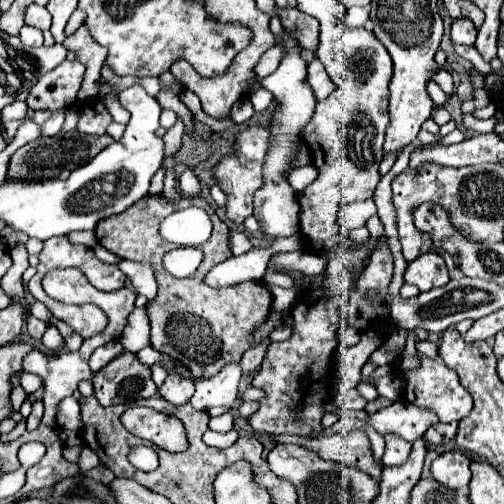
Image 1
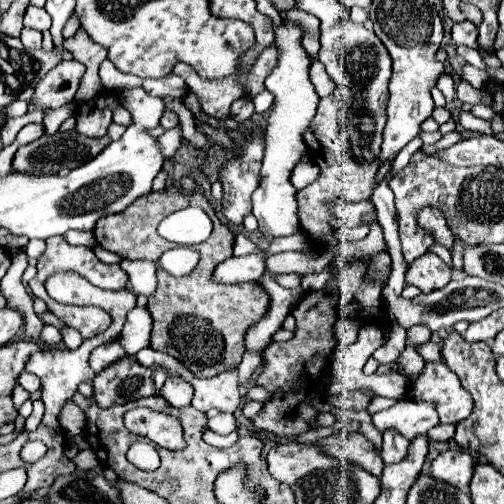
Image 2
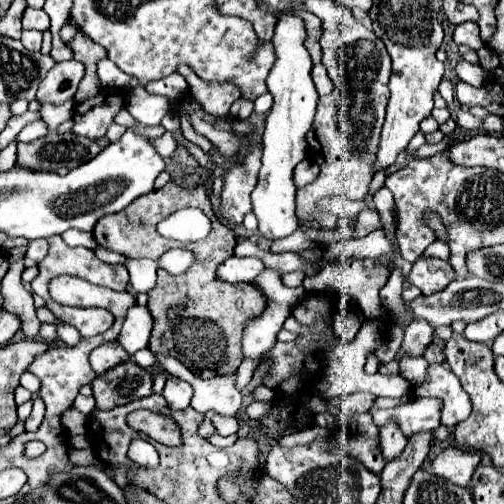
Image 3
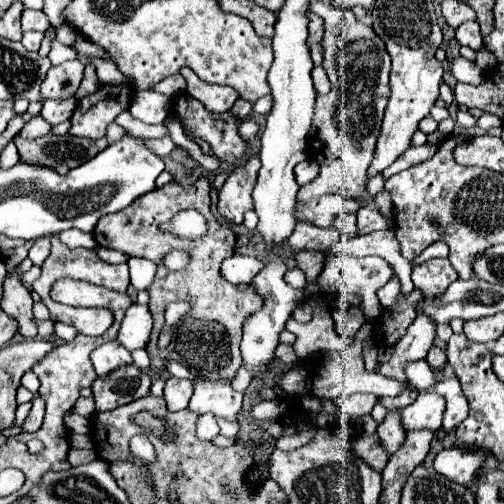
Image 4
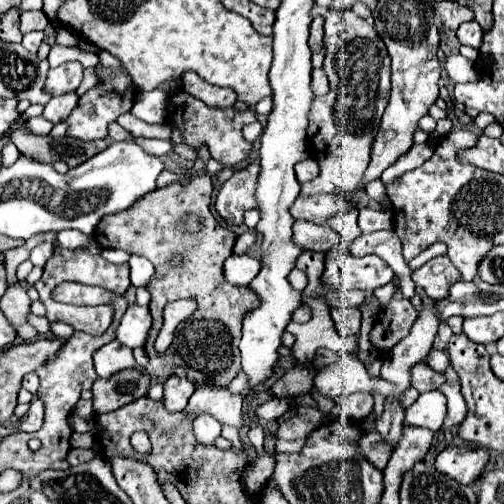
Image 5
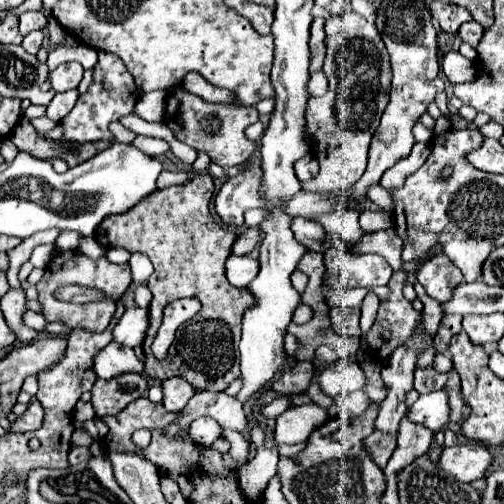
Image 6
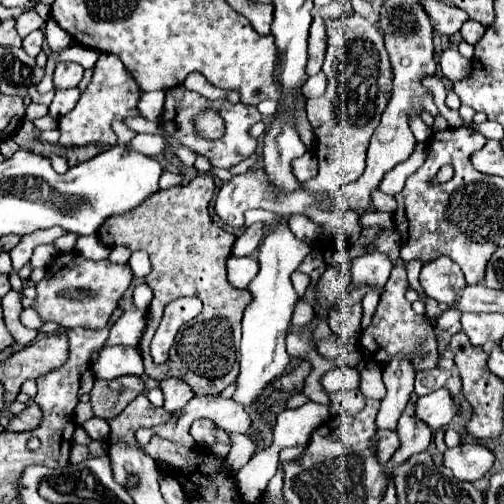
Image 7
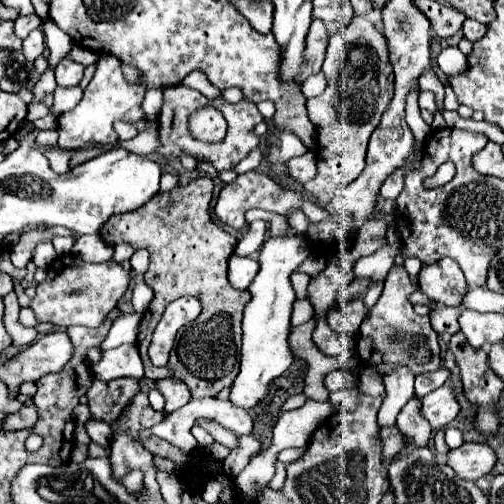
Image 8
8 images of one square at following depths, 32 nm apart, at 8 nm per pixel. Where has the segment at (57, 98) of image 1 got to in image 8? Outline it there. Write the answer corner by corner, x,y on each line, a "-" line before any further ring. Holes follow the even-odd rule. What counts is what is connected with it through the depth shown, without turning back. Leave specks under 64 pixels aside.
60,60
56,66
56,84
58,86
78,86
78,82
82,80
82,72
84,66
72,60

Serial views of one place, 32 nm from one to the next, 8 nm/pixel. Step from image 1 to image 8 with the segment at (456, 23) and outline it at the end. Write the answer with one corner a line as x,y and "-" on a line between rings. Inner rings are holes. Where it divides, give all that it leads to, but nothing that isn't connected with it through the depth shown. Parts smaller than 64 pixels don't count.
466,20
464,22
464,26
462,26
462,32
464,32
464,38
466,40
470,40
470,42
476,42
476,40
480,40
484,34
486,34
486,26
484,24
480,24
480,22
476,22
476,20

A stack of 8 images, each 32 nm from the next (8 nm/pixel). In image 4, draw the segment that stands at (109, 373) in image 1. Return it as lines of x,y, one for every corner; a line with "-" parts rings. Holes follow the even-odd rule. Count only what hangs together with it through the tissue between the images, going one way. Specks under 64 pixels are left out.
128,364
112,370
108,376
96,378
92,384
96,412
112,410
132,400
144,398
150,394
152,378
148,372
142,372
138,366

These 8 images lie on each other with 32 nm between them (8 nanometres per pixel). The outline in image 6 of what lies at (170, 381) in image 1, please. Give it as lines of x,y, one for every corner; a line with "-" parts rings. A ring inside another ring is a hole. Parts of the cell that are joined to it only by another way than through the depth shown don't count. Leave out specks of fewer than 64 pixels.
182,378
164,380
162,382
162,390
164,390
164,408
168,412
180,412
188,404
190,396
196,392
192,388
192,384
188,384

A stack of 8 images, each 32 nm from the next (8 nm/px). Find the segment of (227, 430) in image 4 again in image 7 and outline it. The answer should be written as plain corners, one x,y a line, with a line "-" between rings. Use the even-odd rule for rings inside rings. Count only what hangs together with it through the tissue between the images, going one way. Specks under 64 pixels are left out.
228,432
228,434
230,434
232,448
226,458
226,470
236,474
252,458
252,452
256,450
256,442
246,434
236,434
236,432
234,434

